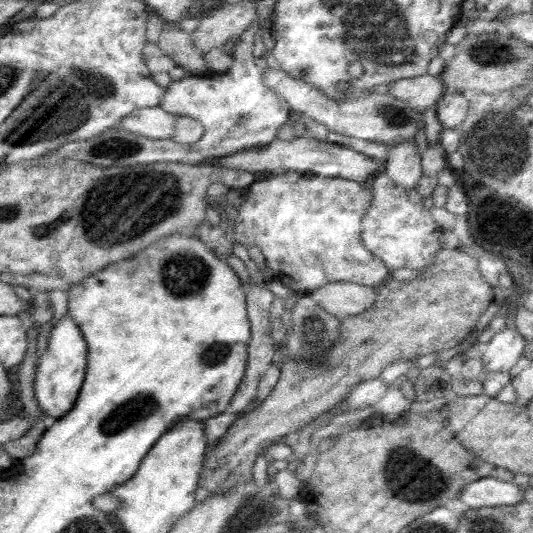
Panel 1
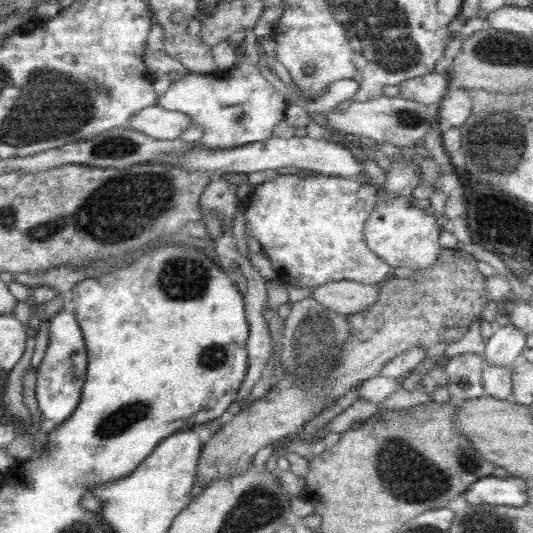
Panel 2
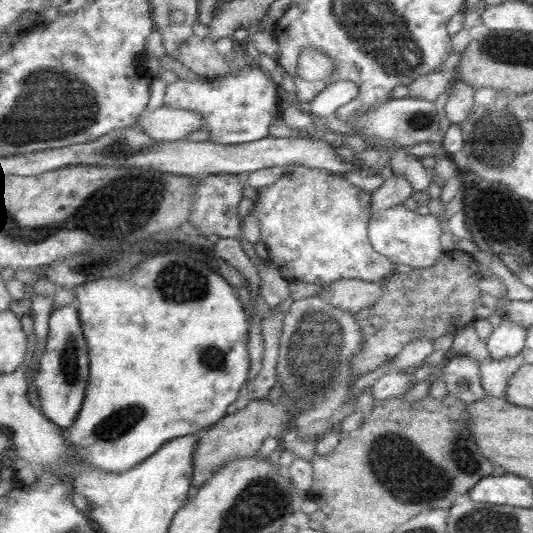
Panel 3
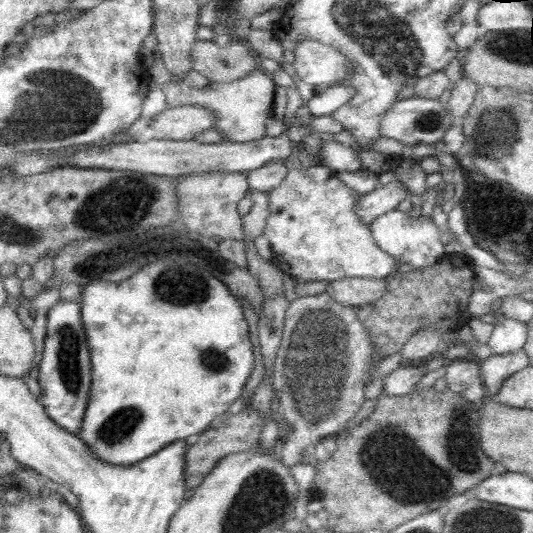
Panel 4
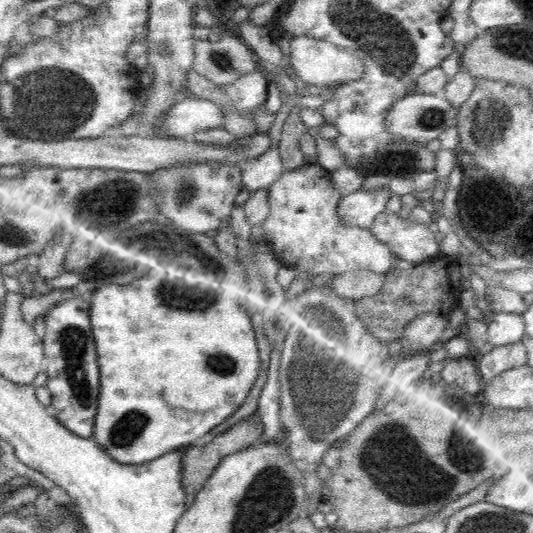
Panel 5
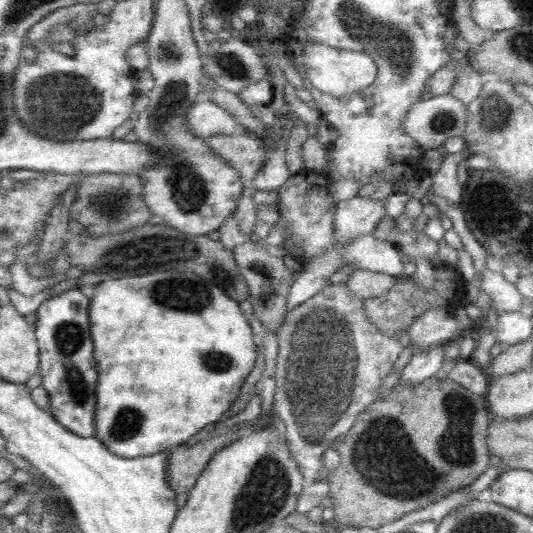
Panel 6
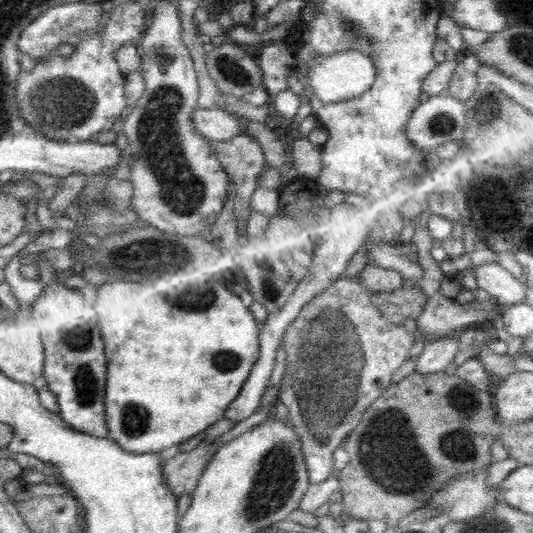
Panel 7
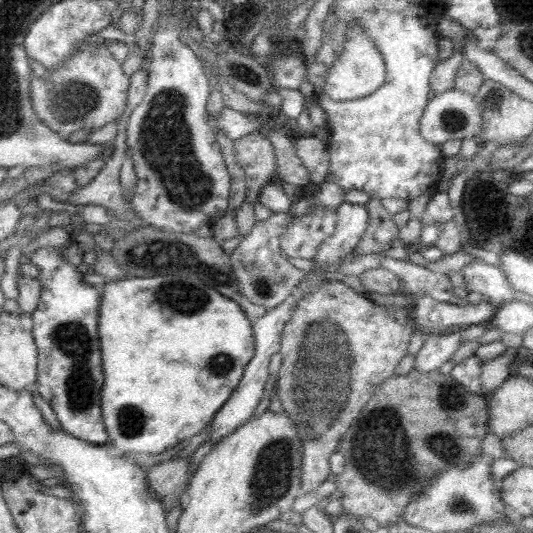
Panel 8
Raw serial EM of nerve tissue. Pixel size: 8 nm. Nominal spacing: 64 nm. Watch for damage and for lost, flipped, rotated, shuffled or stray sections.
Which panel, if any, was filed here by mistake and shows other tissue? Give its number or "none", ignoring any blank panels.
none

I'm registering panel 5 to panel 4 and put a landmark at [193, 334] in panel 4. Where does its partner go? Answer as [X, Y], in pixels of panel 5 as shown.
[198, 337]

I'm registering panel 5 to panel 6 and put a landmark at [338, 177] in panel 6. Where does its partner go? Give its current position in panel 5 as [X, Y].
[333, 174]

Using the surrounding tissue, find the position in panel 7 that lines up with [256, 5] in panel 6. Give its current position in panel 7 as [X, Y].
[250, 7]

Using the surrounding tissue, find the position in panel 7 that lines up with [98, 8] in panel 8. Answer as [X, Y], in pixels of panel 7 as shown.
[92, 10]

